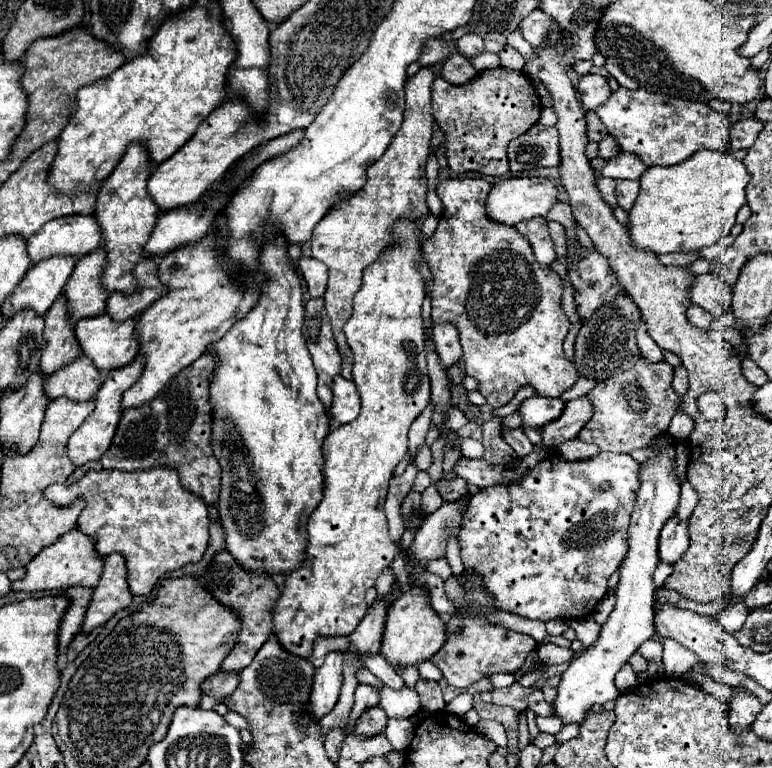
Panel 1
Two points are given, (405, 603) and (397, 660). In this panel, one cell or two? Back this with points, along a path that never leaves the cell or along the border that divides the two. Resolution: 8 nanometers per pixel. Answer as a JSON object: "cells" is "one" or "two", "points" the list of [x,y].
{"cells":"one","points":[[396,608]]}

